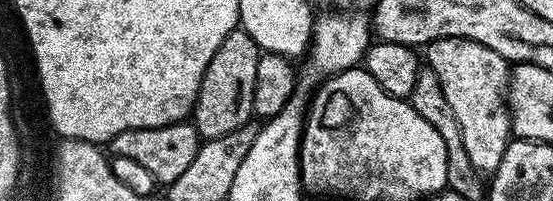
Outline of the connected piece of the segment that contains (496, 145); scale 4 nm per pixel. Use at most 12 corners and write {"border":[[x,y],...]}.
{"border":[[463,37],[425,46],[462,146],[493,175],[512,140],[511,66]]}

